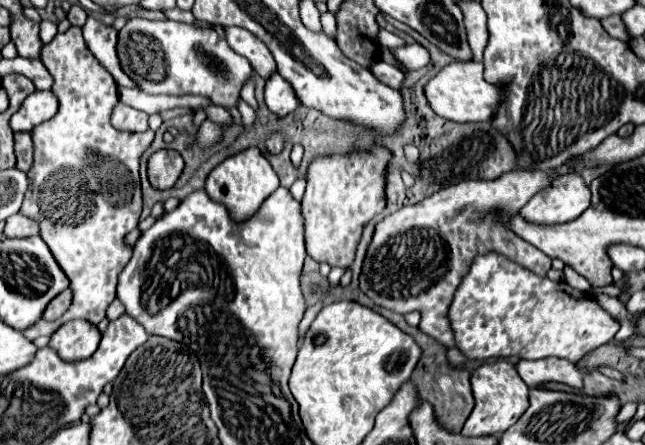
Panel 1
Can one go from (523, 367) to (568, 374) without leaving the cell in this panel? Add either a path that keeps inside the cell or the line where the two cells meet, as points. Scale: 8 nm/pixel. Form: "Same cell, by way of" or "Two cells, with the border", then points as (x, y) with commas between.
Same cell, by way of (537, 369), (559, 371)

